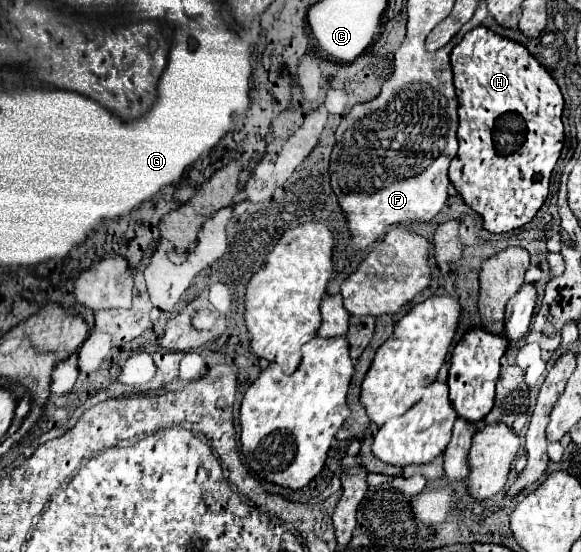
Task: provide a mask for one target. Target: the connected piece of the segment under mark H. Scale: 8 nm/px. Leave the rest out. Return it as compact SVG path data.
M476 27L464 35L450 55L454 85L458 95L458 155L450 163L450 181L458 193L484 219L490 233L506 233L534 219L548 199L548 185L554 165L564 147L564 97L552 73L518 41L502 37L486 27Z

